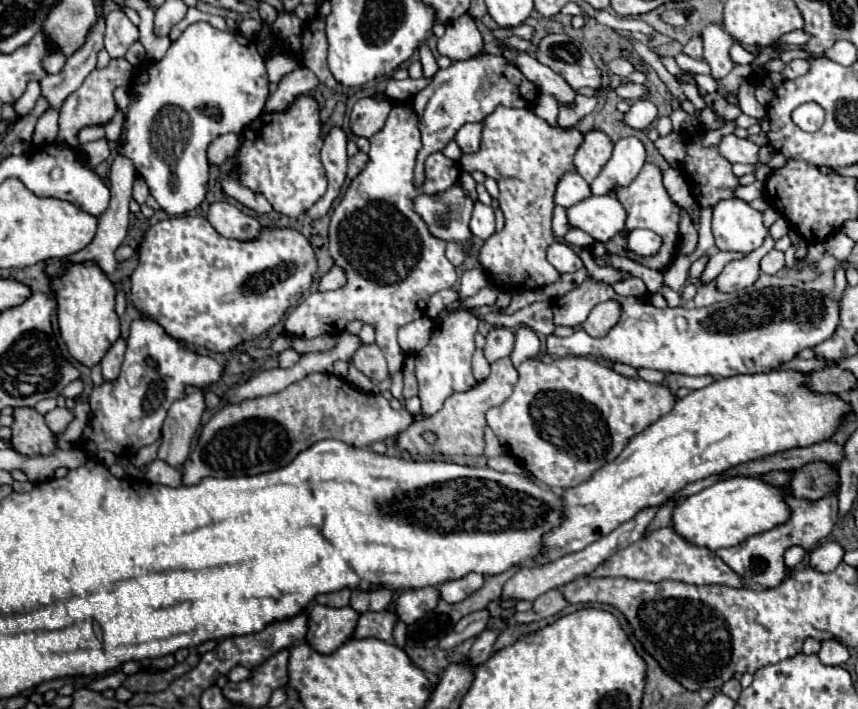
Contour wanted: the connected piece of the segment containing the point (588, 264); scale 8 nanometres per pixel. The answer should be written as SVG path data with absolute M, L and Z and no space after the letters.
M583 248L580 251L579 256L584 262L588 276L594 278L594 280L613 285L613 283L625 280L630 276L628 272L623 270L619 270L613 267L598 266L591 257L589 248Z

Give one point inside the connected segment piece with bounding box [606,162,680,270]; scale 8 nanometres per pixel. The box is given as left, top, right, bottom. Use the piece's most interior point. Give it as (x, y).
(648, 205)

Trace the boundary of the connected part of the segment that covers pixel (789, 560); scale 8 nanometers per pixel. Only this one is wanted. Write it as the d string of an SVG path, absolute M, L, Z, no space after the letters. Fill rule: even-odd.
M790 546L790 550L786 550L784 554L784 562L788 568L794 568L796 564L802 562L805 554L806 550L802 546Z

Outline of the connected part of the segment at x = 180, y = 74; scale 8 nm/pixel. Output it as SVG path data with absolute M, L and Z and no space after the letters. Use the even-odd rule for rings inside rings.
M196 22L184 30L184 34L172 42L168 54L160 62L150 62L150 80L140 86L140 100L132 102L126 112L126 140L118 146L118 152L128 156L136 172L146 180L150 194L156 198L160 208L170 216L180 216L202 204L208 188L208 144L228 132L240 132L254 118L260 116L268 100L268 74L264 58L256 50L256 44L244 38L240 32L222 32L206 22ZM208 104L220 110L222 120L216 122L200 114L200 106Z

